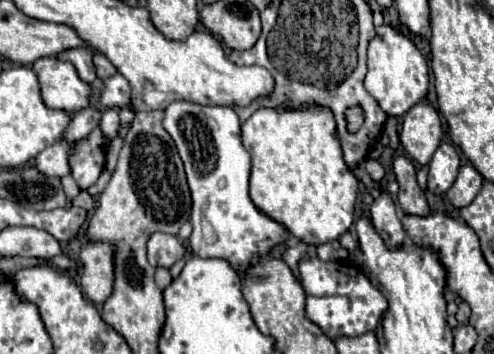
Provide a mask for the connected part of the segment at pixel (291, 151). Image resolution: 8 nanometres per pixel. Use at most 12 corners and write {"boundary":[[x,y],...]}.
{"boundary":[[259,108],[241,134],[259,212],[311,246],[359,184],[335,118]]}

